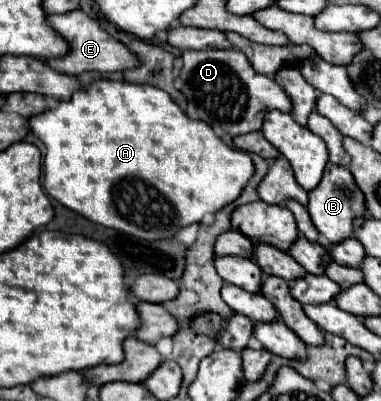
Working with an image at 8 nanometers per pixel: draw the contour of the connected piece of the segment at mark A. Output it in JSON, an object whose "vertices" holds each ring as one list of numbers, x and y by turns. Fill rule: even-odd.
{"vertices":[[99,78,93,80,87,88,73,92,71,100,59,100,55,108,47,108,45,112,29,118,29,128,31,132,45,144,45,148,49,150,45,154,45,174,43,174,43,188,47,190,47,194,55,200,59,200,63,206,67,206,69,210,97,222,103,224,107,228,115,228,119,232,137,236,141,240,163,240,163,238,171,238,171,234,175,230,179,230,181,226,187,224,199,224,203,220,205,214,215,214,219,208,223,208,225,204,237,200,237,196,241,194,243,186,247,184,247,180,253,176,255,168,251,162,251,156,243,150,233,150,227,144,223,144,215,132,211,130,209,124,201,122,201,120,193,120,189,118,171,98,167,92,149,86,149,84,131,84,125,80,107,80,107,78]]}

